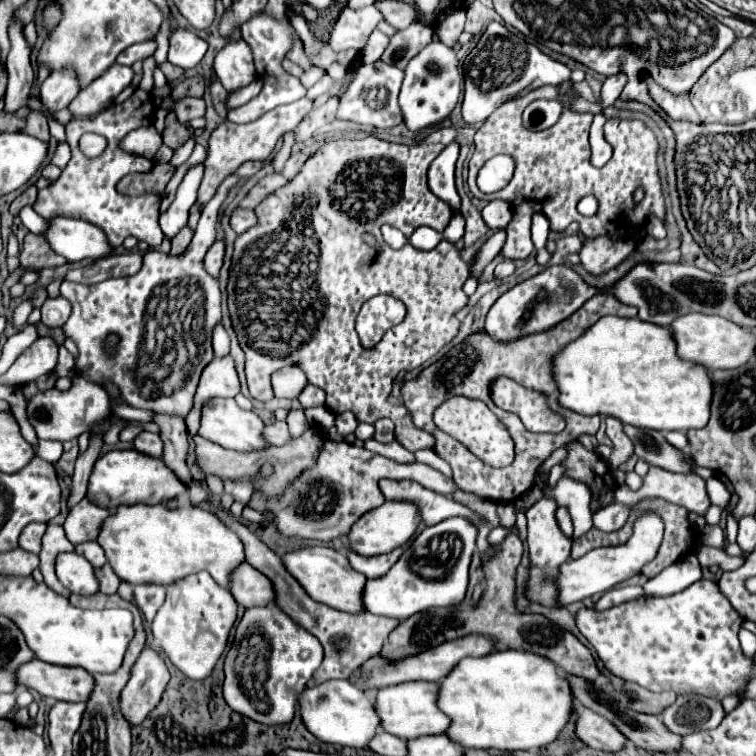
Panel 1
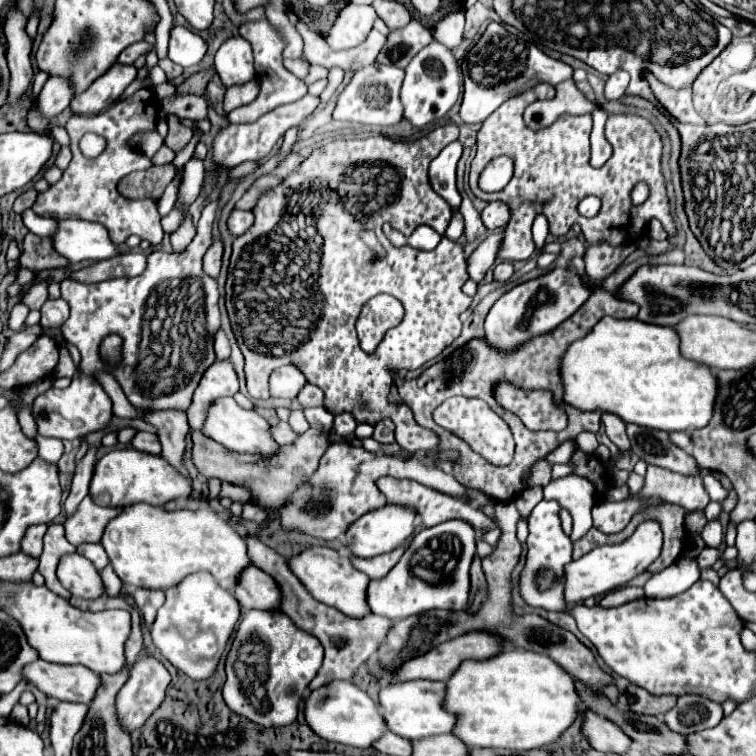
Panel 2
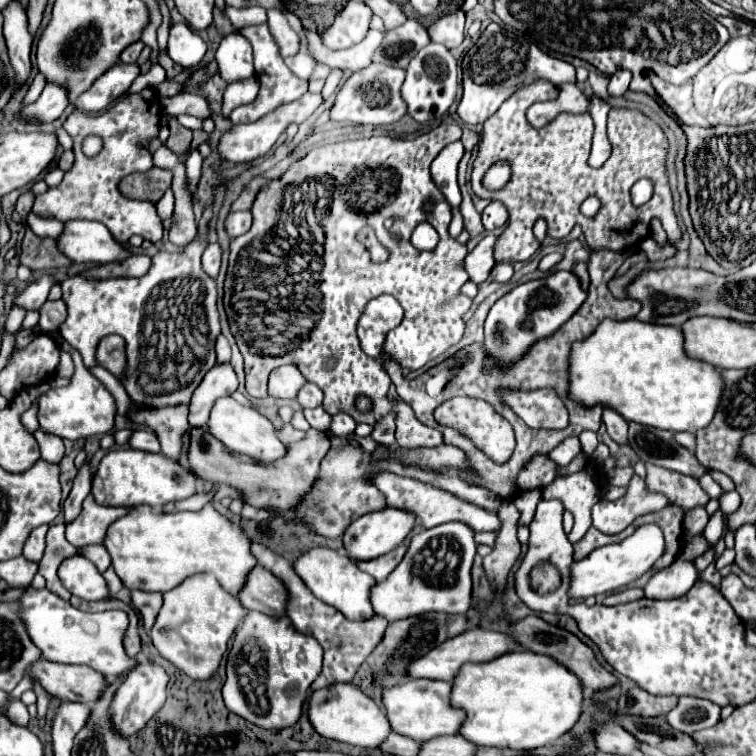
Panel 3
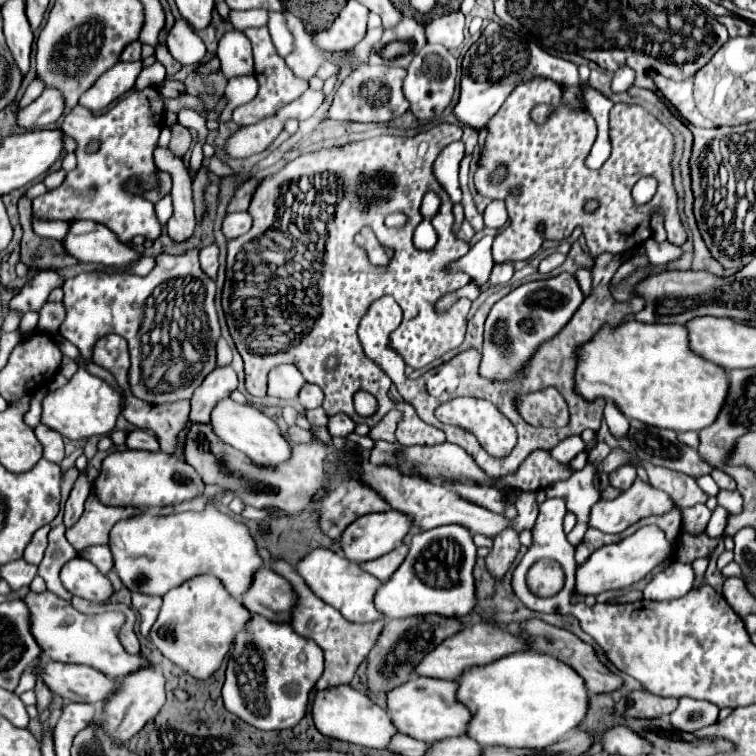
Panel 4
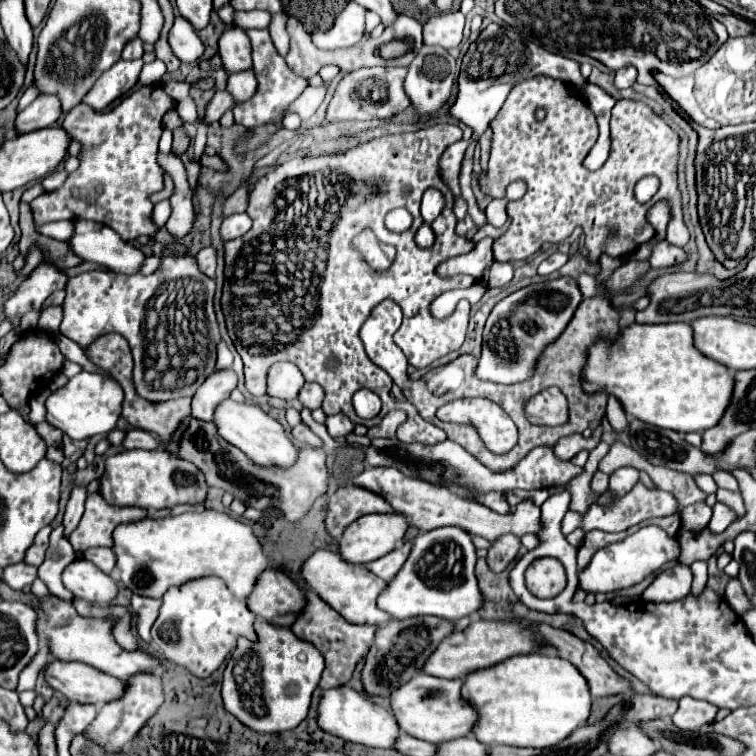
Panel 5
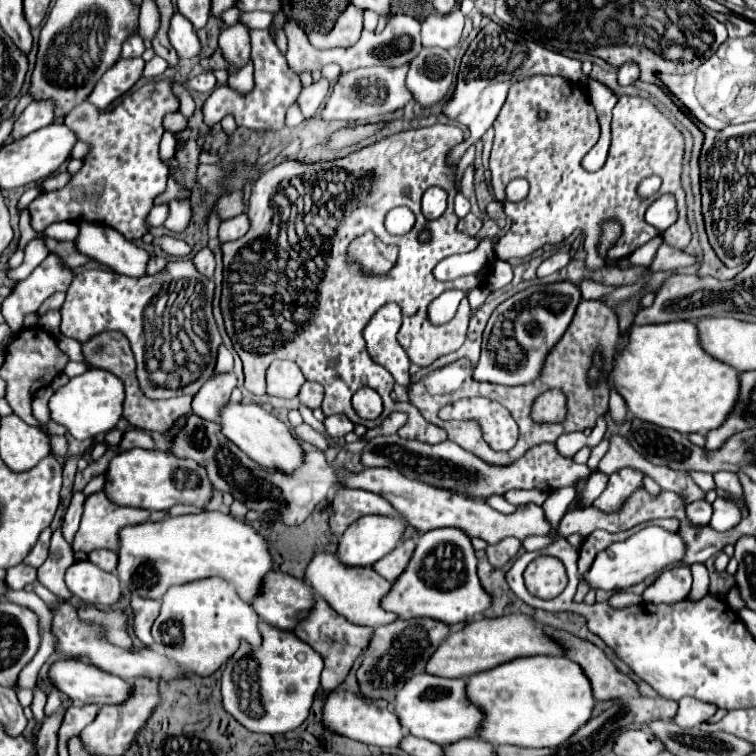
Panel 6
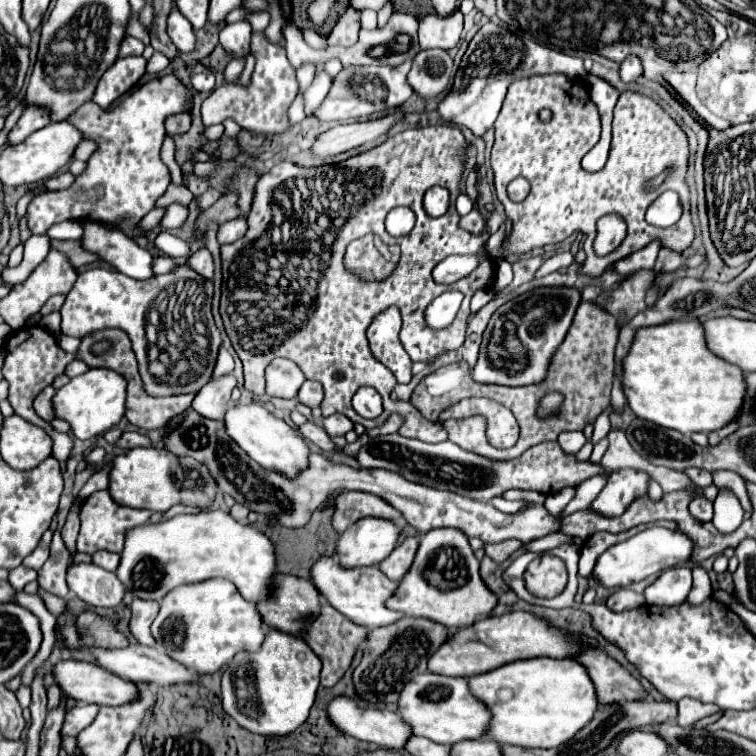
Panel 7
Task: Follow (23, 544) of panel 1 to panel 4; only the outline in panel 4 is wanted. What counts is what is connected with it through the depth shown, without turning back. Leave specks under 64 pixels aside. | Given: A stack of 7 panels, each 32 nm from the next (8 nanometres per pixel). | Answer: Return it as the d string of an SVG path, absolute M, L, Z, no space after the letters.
M44 526L44 528L40 528L40 530L34 534L32 542L30 542L28 548L24 550L24 560L26 560L28 564L38 566L40 560L44 558L44 550L46 550L46 546L48 546L48 532L50 532L50 526Z

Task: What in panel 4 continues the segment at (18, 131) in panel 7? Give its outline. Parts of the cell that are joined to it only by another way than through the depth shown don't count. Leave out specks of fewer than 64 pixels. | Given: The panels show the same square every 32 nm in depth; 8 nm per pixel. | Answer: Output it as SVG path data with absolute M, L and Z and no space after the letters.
M44 90L30 106L18 112L18 126L24 130L54 124L64 112L64 100L56 90Z

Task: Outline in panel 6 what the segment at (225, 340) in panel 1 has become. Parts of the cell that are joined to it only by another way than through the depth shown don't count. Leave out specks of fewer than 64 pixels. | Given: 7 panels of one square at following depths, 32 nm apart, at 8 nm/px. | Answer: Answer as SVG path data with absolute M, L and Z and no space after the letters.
M220 346L220 350L218 350L218 362L216 362L214 374L232 372L232 368L234 368L234 358L232 358L232 354L226 350L226 346Z

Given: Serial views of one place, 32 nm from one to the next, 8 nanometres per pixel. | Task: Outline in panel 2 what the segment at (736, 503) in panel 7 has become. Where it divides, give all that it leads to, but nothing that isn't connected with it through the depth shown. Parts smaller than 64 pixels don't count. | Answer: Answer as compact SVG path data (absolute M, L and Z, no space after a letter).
M716 518L716 520L708 522L700 536L704 538L706 546L718 548L718 546L720 546L720 542L722 542L722 538L724 538L724 528L722 528L722 524L720 524L720 518Z

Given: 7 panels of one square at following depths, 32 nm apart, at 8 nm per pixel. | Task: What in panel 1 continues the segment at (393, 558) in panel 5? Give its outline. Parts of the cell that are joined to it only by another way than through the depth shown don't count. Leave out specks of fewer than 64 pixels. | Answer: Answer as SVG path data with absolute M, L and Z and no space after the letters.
M396 548L396 550L388 552L388 554L370 556L370 558L356 556L354 552L350 552L348 560L350 560L352 568L356 568L362 574L366 574L366 578L380 578L380 576L384 576L396 564L396 560L402 556L402 552L404 552L404 548Z

